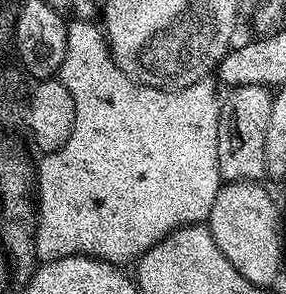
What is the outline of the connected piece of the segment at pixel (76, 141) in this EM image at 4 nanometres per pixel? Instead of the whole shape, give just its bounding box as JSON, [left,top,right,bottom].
[35,18,221,265]

